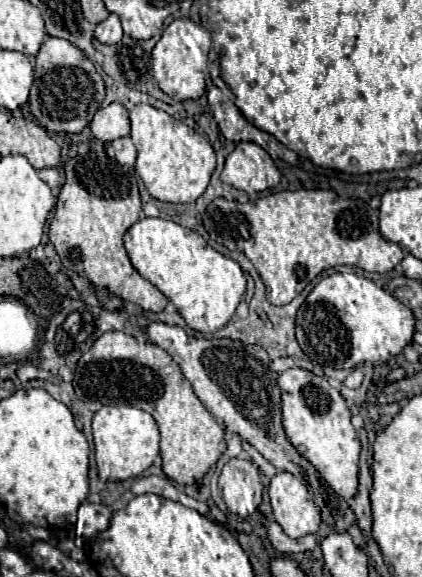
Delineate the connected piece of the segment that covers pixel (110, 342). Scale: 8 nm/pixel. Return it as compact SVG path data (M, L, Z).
M123 331L103 333L93 347L79 359L73 387L79 399L97 399L103 405L131 405L151 413L161 431L163 471L169 479L191 485L211 469L225 453L225 431L203 407L191 383L165 349L141 341Z

